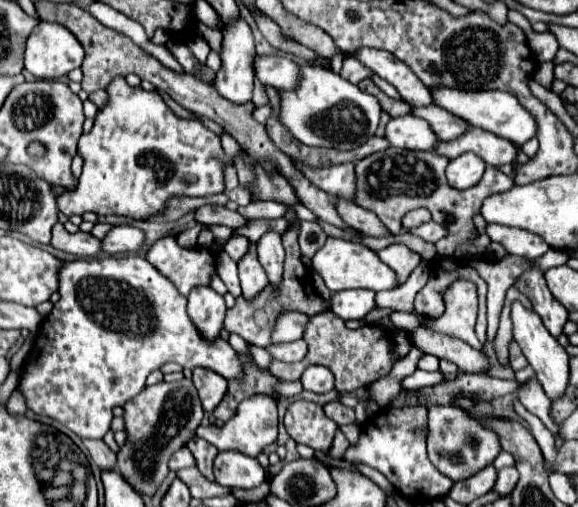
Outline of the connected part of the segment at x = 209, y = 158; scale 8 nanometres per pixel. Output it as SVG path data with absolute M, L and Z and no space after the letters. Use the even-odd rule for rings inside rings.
M116 77L106 93L108 101L102 109L98 109L92 131L82 135L78 143L78 155L84 159L80 181L74 191L68 191L58 199L58 209L66 217L92 211L96 215L126 215L132 219L146 219L148 215L162 211L166 199L172 195L194 197L224 191L224 169L226 165L232 165L232 159L224 153L216 133L208 131L196 119L184 121L174 117L158 91L130 87L124 77Z

